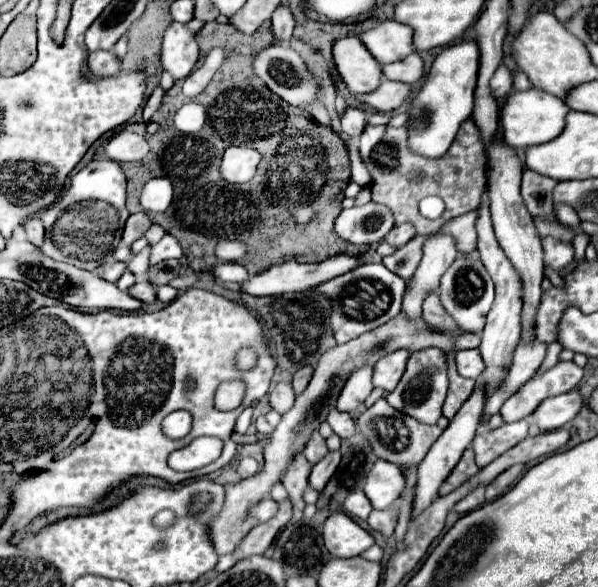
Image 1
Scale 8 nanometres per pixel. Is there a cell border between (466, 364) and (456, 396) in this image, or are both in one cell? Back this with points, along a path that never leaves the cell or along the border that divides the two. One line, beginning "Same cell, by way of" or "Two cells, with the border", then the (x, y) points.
Two cells, with the border (456, 350), (455, 361), (459, 375), (467, 379), (476, 380)

